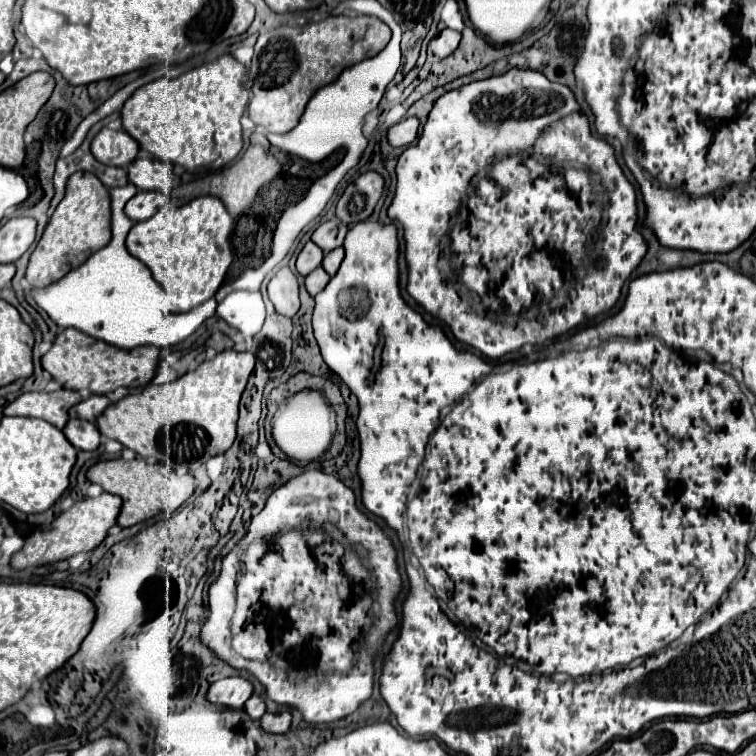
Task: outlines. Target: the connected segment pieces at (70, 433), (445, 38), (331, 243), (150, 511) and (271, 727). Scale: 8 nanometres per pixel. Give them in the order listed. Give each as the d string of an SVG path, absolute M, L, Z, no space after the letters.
M69 419L63 433L69 439L69 443L81 451L95 451L101 443L101 433L97 425L81 421L81 419Z
M443 29L435 39L431 39L429 49L431 49L437 57L443 59L443 57L451 55L451 53L457 49L459 41L461 41L461 33L459 33L459 31L455 31L455 29Z
M325 221L315 229L315 233L311 235L311 241L317 243L321 249L331 251L331 249L343 245L347 229L349 227L345 223L341 223L341 221Z
M145 459L99 461L87 471L87 479L91 483L101 485L107 493L119 495L123 499L123 507L117 519L119 527L131 527L135 523L155 517L161 511L175 513L195 493L195 487L197 487L191 475L175 475L167 465L147 463Z
M265 713L261 717L261 727L267 733L287 733L291 727L291 713Z

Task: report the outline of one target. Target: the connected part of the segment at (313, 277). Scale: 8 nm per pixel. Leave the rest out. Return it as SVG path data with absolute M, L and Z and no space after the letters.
M319 265L319 269L315 269L315 271L311 271L307 277L305 277L305 285L307 285L307 291L309 291L309 295L311 297L315 297L319 291L323 291L325 289L325 285L329 283L329 275L327 275L327 271Z

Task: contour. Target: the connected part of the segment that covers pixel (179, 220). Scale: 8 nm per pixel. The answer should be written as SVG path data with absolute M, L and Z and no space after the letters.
M197 197L175 211L163 207L151 219L133 225L127 235L127 249L149 267L153 279L167 293L173 293L179 307L187 311L211 299L225 282L234 256L230 237L235 223L217 197Z

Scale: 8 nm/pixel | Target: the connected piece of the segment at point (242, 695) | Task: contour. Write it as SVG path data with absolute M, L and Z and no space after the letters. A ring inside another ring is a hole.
M227 677L215 681L209 689L215 689L215 701L231 709L243 709L245 701L253 695L253 685L243 677Z

